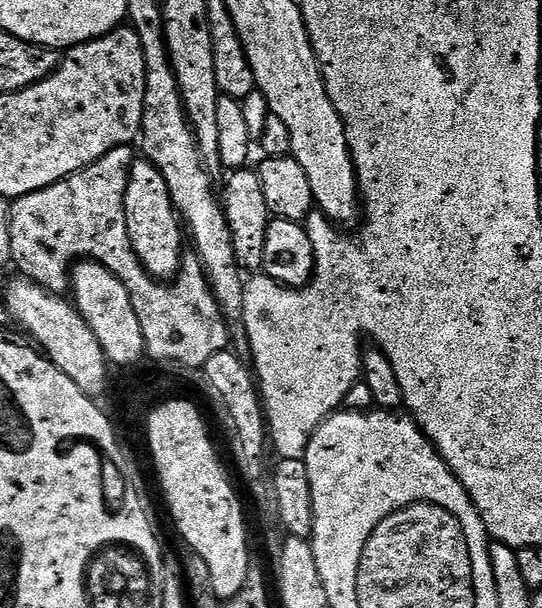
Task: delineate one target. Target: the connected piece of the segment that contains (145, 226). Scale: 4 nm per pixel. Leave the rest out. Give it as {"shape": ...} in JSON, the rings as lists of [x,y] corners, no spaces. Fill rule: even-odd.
{"shape":[[[137,158],[126,189],[127,233],[136,256],[152,278],[170,281],[180,271],[184,256],[182,225],[162,173],[147,158]],[[181,227],[181,231],[180,231]]]}

